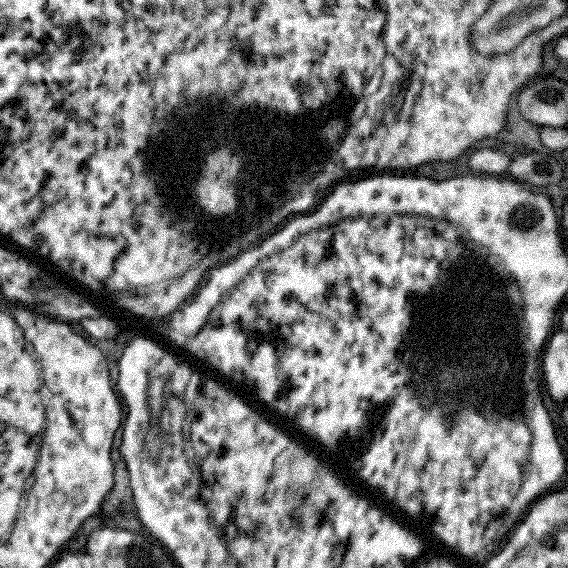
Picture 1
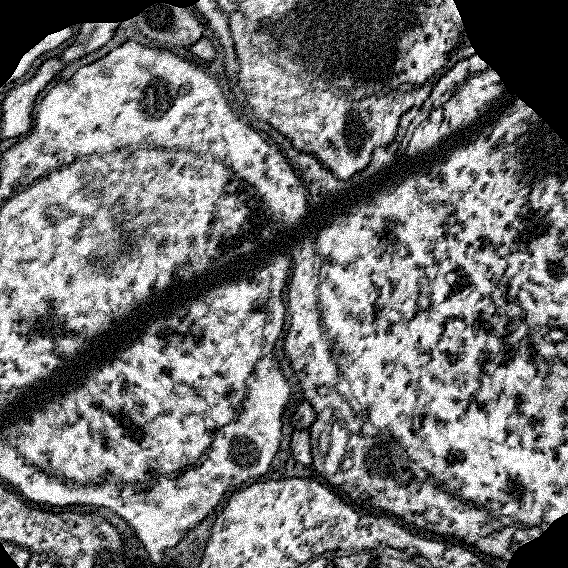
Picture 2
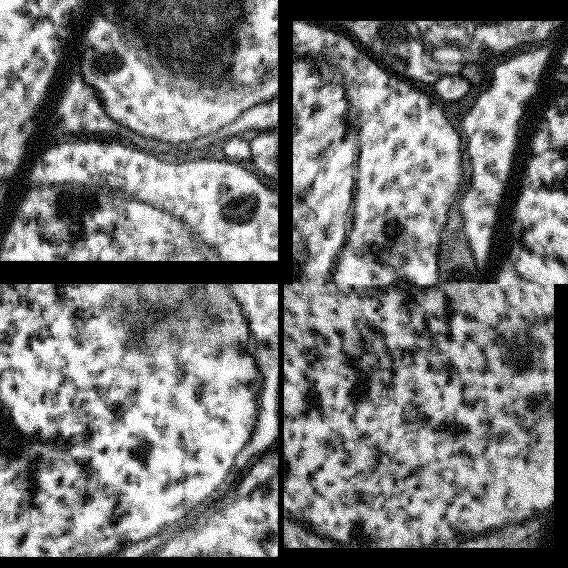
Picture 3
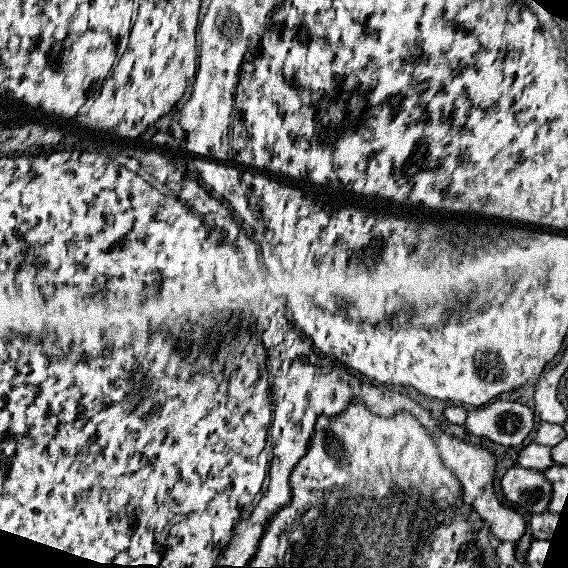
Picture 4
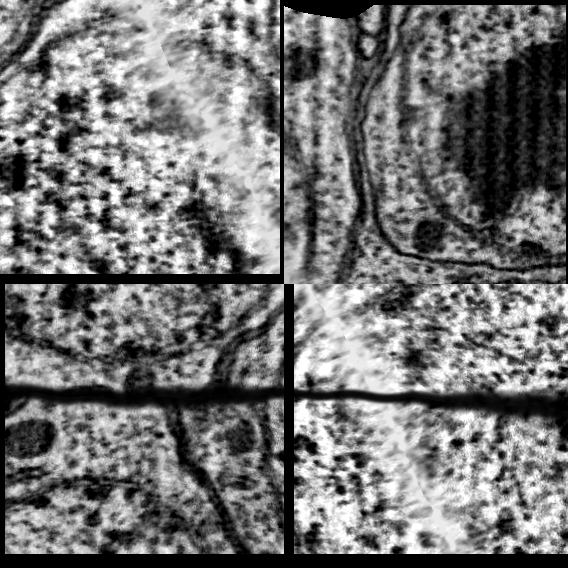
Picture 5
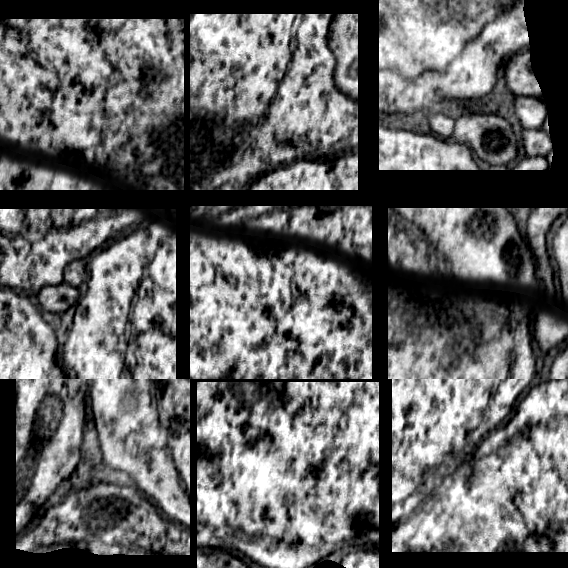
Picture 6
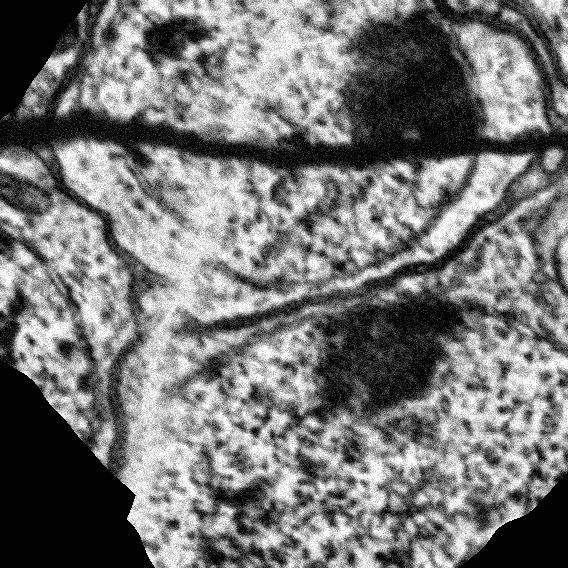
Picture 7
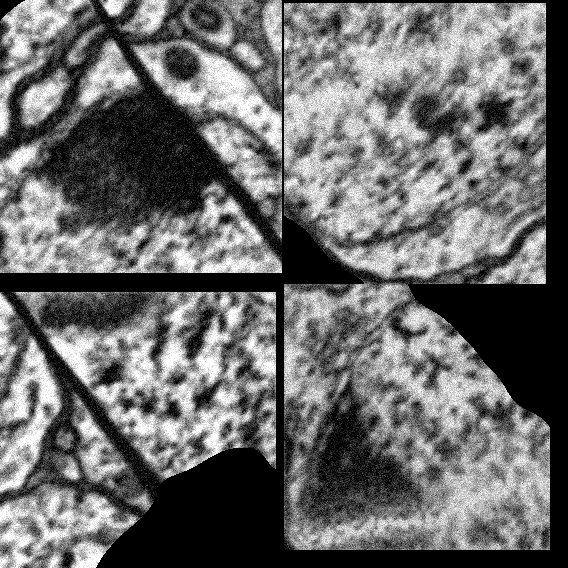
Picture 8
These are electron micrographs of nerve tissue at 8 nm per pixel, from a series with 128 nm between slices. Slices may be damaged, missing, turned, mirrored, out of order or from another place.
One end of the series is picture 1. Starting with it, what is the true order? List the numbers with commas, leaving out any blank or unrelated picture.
1, 8, 7, 6, 4, 3, 2, 5

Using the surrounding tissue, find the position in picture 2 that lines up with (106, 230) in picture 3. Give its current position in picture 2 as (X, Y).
(223, 204)

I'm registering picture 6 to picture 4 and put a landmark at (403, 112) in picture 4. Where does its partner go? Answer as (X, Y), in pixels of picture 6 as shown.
(310, 404)

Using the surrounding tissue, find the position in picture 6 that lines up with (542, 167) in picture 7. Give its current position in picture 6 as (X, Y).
(416, 120)

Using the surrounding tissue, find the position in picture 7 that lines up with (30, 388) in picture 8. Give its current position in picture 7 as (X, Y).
(216, 295)

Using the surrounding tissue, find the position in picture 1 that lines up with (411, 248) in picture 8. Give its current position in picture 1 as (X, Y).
(189, 518)

